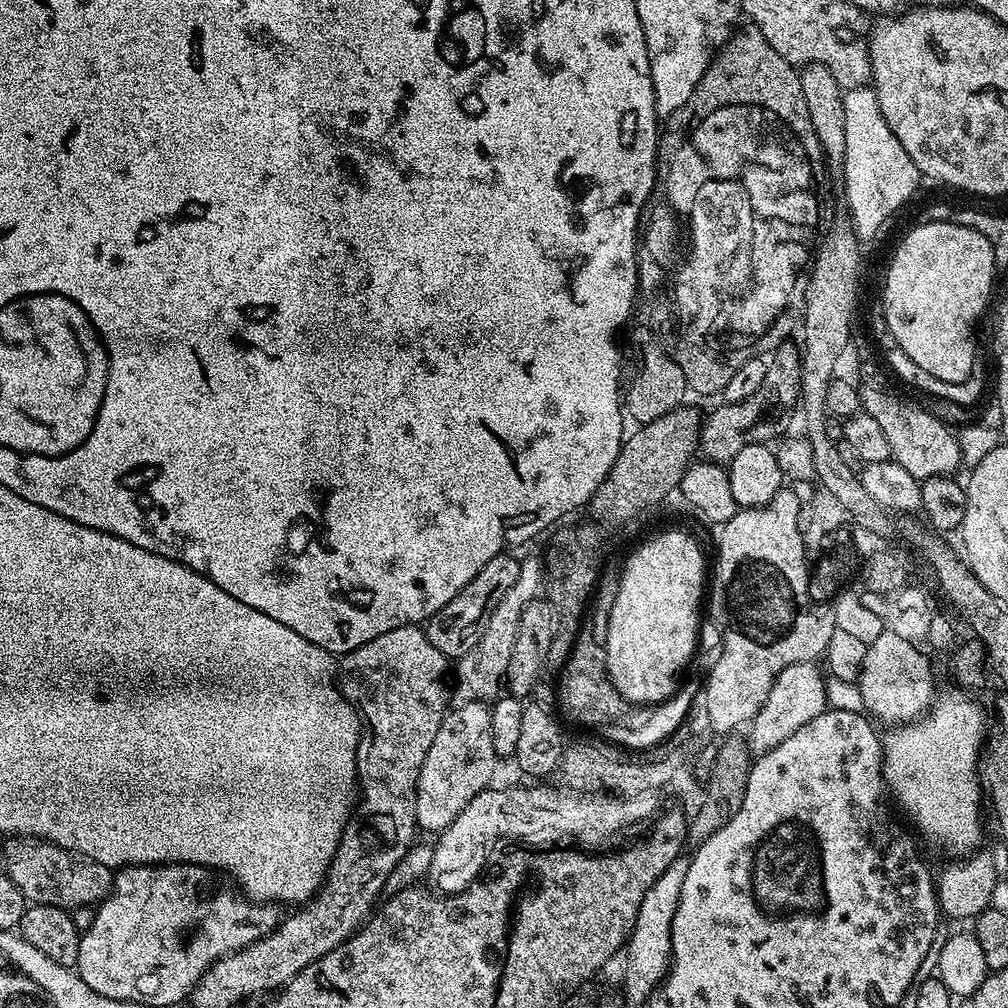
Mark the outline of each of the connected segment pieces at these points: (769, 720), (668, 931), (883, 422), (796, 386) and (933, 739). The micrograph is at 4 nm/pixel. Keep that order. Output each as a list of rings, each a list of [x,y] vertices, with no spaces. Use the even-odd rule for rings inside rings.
[[[813,660],[796,662],[786,666],[786,670],[777,674],[762,710],[758,710],[758,714],[747,729],[749,732],[746,740],[753,753],[769,752],[774,746],[778,746],[778,742],[784,742],[786,738],[790,738],[794,730],[806,726],[806,722],[818,718],[818,714],[826,711],[825,689],[820,680],[816,681],[818,667],[820,667],[819,663]]]
[[[681,858],[673,862],[664,871],[662,878],[650,886],[646,898],[642,901],[641,910],[638,911],[636,925],[633,926],[632,935],[626,944],[628,952],[628,965],[623,965],[622,972],[628,975],[628,984],[623,985],[624,993],[630,994],[632,1000],[643,1005],[644,1001],[664,983],[672,962],[672,923],[678,910],[678,902],[682,894],[682,884],[686,878],[688,860]]]
[[[866,387],[859,389],[861,409],[866,414],[870,414],[870,418],[874,418],[878,422],[878,427],[886,433],[886,442],[890,442],[892,451],[891,459],[896,460],[898,466],[904,467],[908,473],[914,474],[914,478],[919,481],[935,476],[953,475],[957,471],[955,468],[960,468],[962,464],[957,433],[953,429],[948,429],[934,413],[927,412],[926,409],[919,408],[916,404],[907,404],[906,401],[899,400],[890,393],[891,391],[888,390],[874,390]]]
[[[780,344],[770,356],[766,382],[755,394],[740,404],[717,403],[712,413],[705,415],[700,430],[699,451],[708,462],[727,465],[742,450],[742,446],[768,444],[775,436],[783,437],[792,420],[792,407],[797,407],[800,398],[800,362],[802,352],[792,344]]]
[[[952,688],[949,692],[941,691],[920,719],[889,727],[887,731],[882,736],[884,783],[895,803],[900,803],[916,823],[915,831],[930,843],[952,852],[977,851],[984,836],[978,771],[986,744],[983,706]]]

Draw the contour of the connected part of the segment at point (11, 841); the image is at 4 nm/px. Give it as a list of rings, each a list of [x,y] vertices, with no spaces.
[[[8,838],[4,844],[3,871],[13,880],[29,905],[45,904],[69,910],[99,905],[112,891],[113,869],[102,862],[77,856],[57,844],[35,838]]]

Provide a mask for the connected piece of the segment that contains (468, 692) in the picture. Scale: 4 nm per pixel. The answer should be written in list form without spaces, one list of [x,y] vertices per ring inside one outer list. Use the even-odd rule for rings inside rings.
[[[539,555],[523,557],[520,560],[520,573],[514,586],[502,594],[498,606],[490,614],[490,622],[486,622],[486,630],[482,630],[482,638],[465,656],[459,657],[454,668],[454,692],[461,697],[461,701],[488,702],[501,691],[508,674],[510,654],[514,654],[514,638],[518,638],[518,626],[522,622],[522,612],[531,600],[541,595],[544,583],[544,569]],[[493,695],[493,696],[492,696]],[[492,696],[492,697],[491,697]]]

